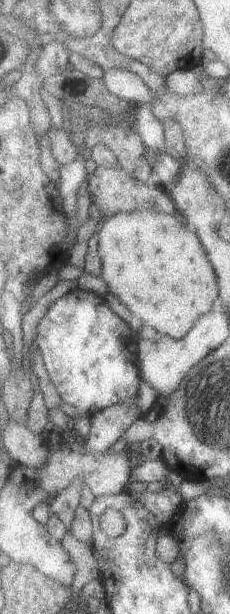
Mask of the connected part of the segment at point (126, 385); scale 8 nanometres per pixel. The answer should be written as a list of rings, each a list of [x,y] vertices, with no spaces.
[[[74,285],[50,307],[47,315],[42,317],[38,324],[38,343],[43,351],[45,366],[63,402],[94,415],[139,395],[144,380],[140,367],[141,337],[137,335],[136,329],[107,303],[107,298]]]

